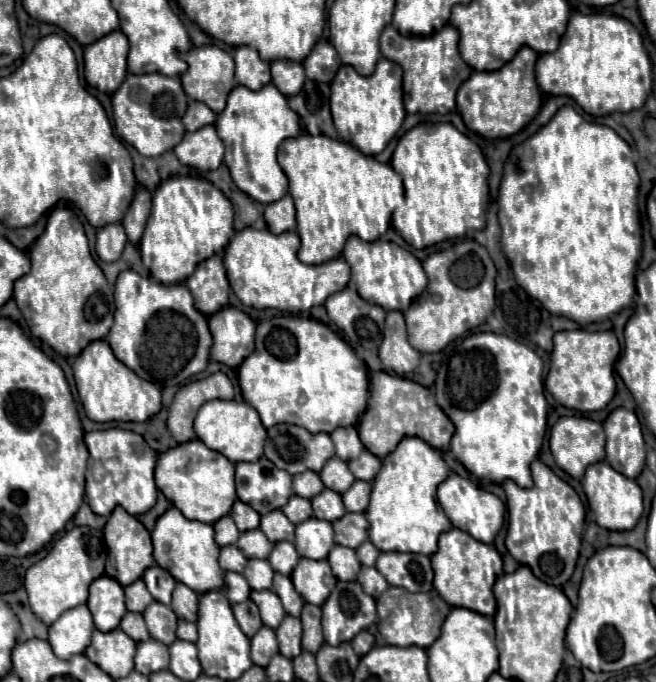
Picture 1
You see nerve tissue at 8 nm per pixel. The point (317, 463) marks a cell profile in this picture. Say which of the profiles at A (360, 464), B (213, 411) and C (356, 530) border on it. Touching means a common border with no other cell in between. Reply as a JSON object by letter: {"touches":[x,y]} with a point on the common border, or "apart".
{"A":"apart","B":{"touches":[265,441]},"C":"apart"}

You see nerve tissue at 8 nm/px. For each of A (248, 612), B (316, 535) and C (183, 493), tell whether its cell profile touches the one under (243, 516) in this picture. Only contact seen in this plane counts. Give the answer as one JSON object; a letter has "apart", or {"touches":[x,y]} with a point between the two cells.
{"A":"apart","B":"apart","C":{"touches":[232,506]}}

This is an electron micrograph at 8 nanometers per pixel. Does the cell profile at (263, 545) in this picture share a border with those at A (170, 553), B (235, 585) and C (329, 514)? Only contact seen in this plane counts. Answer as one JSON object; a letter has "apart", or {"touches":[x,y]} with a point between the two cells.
{"A":"apart","B":"apart","C":"apart"}

